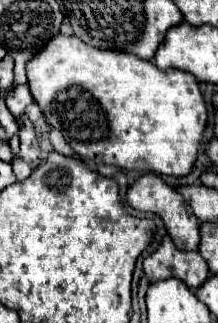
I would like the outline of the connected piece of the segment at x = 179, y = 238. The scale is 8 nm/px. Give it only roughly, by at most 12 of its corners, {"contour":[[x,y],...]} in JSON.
{"contour":[[145,173],[127,203],[163,219],[181,251],[199,247],[189,203],[159,175]]}

